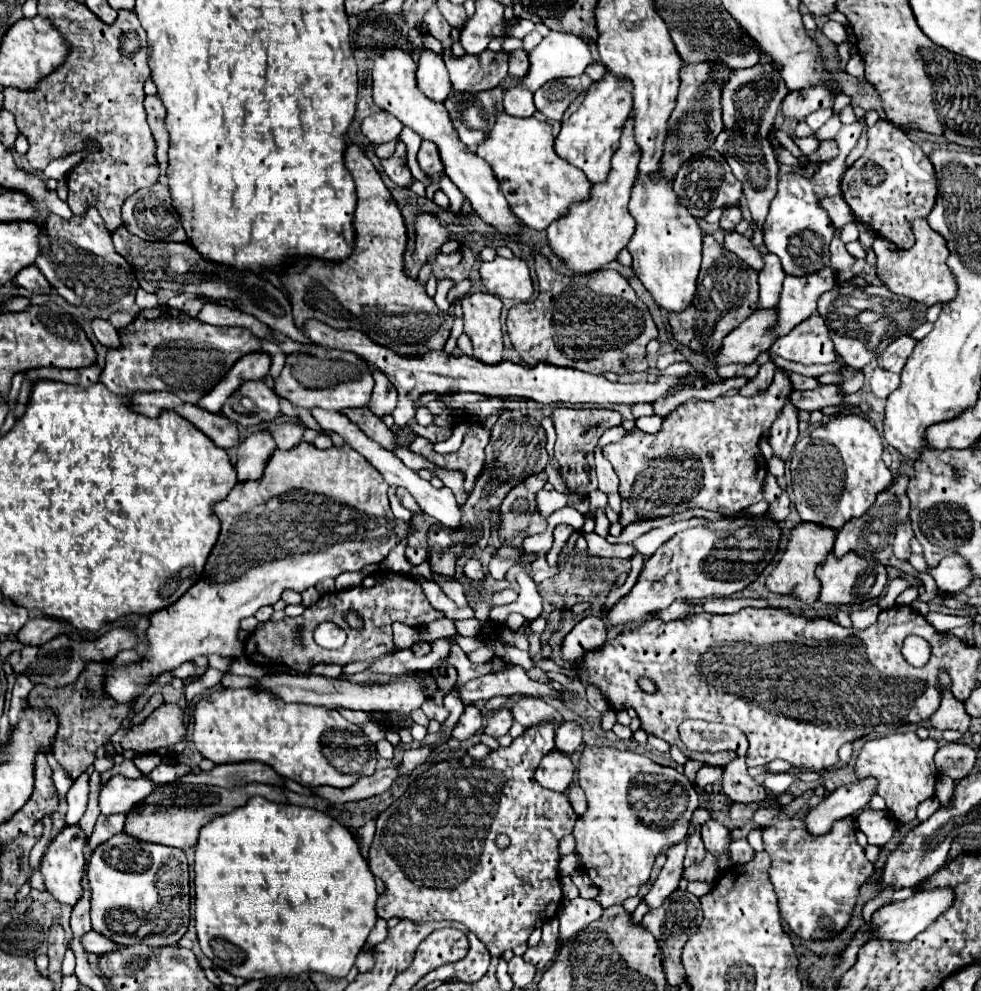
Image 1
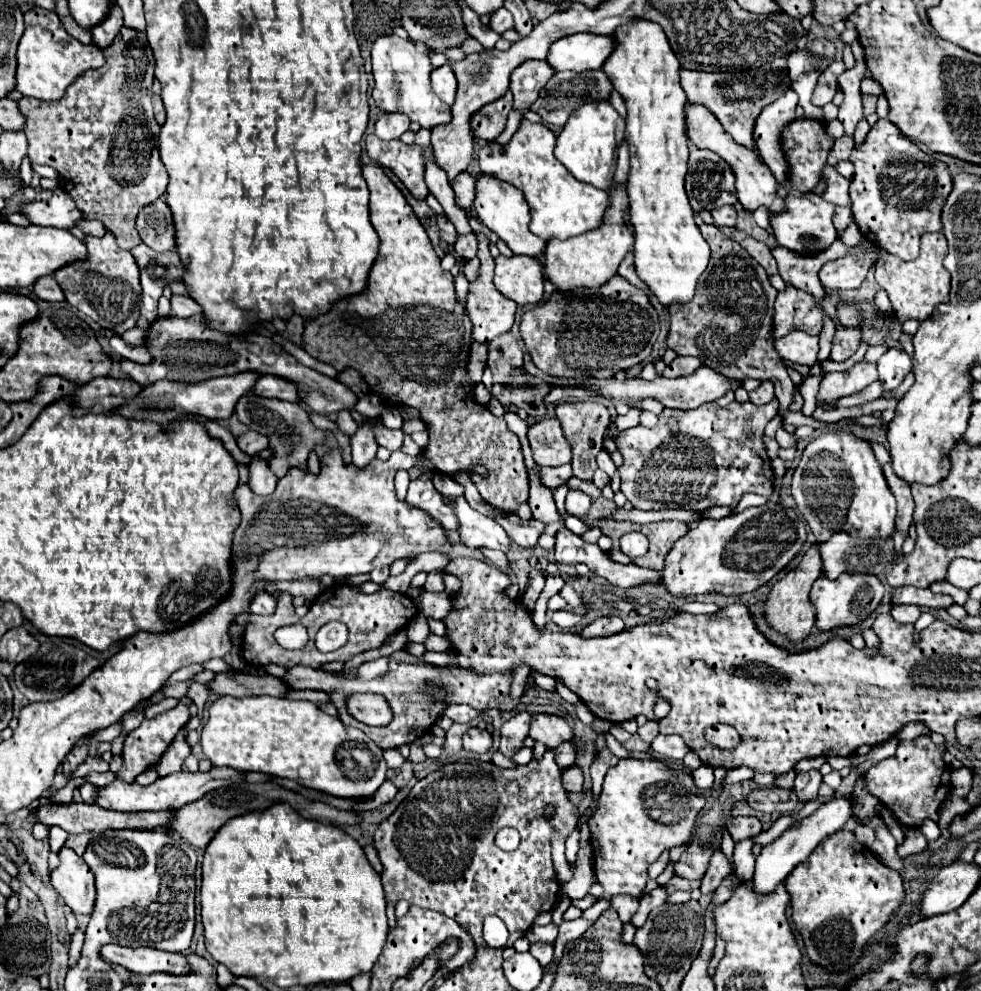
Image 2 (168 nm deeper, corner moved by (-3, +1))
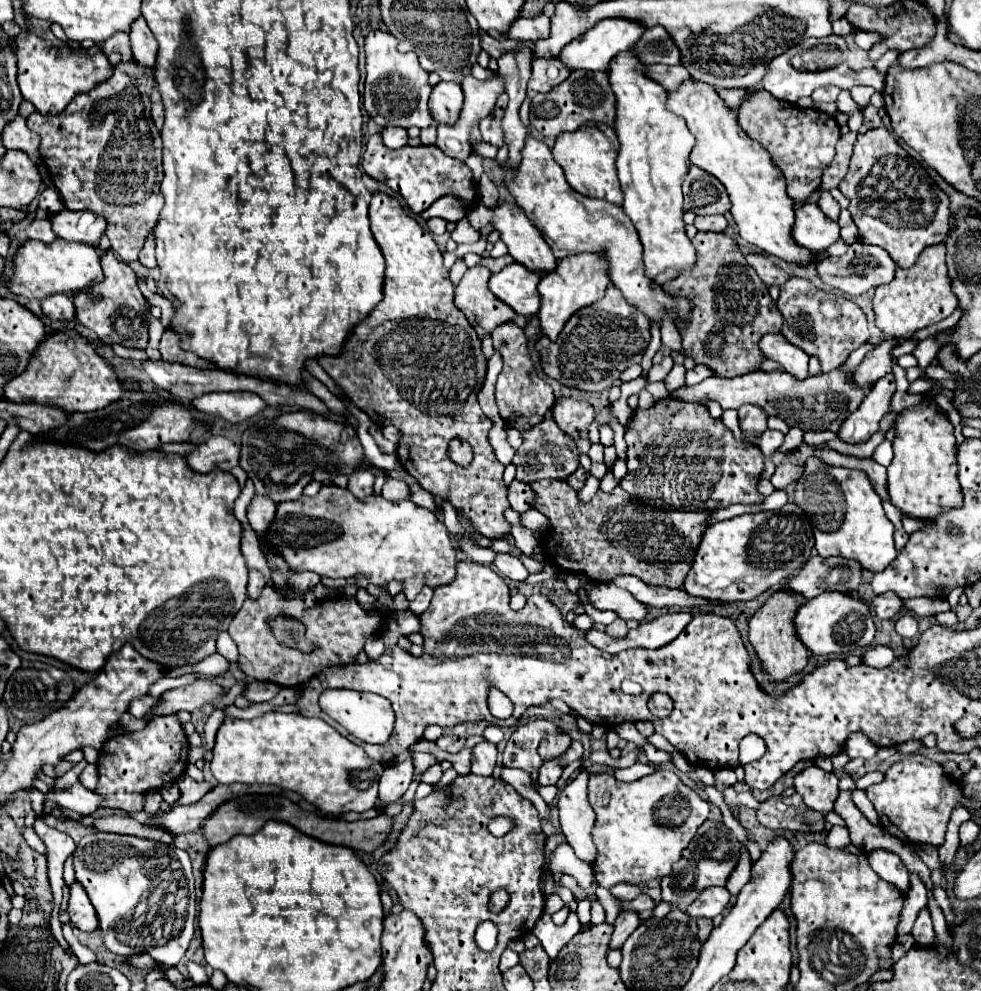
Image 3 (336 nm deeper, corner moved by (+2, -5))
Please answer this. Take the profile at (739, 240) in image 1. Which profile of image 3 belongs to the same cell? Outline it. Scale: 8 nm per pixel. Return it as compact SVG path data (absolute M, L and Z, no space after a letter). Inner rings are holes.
M746 253L744 255L746 257L746 261L756 269L756 273L758 273L758 277L770 287L770 285L784 285L786 281L788 281L788 275L782 271L782 269L778 269L766 255L760 255L760 253Z

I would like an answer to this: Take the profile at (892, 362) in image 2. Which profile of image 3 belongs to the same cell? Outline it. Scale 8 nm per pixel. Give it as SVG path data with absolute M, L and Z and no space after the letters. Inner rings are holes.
M888 373L888 377L882 377L872 385L872 393L862 401L860 409L852 413L844 425L840 427L838 435L846 443L864 443L868 441L880 425L880 419L888 413L890 409L890 399L896 391L896 381L894 375Z

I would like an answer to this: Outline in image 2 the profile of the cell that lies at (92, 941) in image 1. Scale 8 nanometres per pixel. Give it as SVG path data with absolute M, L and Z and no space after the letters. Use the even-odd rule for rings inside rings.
M105 945L101 949L101 957L107 963L115 963L125 967L127 971L151 975L151 973L171 973L171 975L189 975L191 967L183 953L167 953L151 947L121 947L121 945Z

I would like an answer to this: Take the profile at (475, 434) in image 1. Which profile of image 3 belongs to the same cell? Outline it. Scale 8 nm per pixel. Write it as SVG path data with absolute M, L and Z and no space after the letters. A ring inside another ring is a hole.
M372 193L372 199L370 199L370 229L374 233L374 239L376 243L380 245L382 249L382 255L386 257L386 277L384 277L384 299L380 301L380 305L376 305L368 317L364 317L364 321L360 321L358 325L352 327L352 335L348 335L344 347L342 347L342 353L338 355L320 355L318 357L318 363L324 367L324 371L336 381L336 385L352 399L352 403L356 403L362 411L366 411L370 415L370 419L374 423L382 423L382 425L394 425L402 431L402 439L398 443L398 457L400 457L400 463L402 467L420 483L420 487L424 487L426 491L430 491L434 497L436 497L436 503L440 507L440 499L448 499L458 513L466 515L474 527L478 527L478 531L490 539L500 539L504 537L506 533L512 531L512 525L504 519L504 511L510 509L510 501L508 501L508 485L504 483L502 479L502 473L504 473L504 465L496 459L496 453L488 441L488 431L492 427L492 421L482 413L478 401L476 401L476 389L482 387L484 383L484 375L486 375L486 359L480 351L480 339L476 335L476 331L472 329L472 325L466 321L464 313L454 305L454 285L450 283L448 279L448 271L444 269L442 265L442 253L438 249L438 245L434 243L434 239L400 207L400 203L386 195L386 193ZM440 407L462 407L460 413L456 413L456 417L432 417L432 413L440 413ZM452 439L460 439L460 441L466 441L472 451L474 451L474 459L470 461L470 465L466 467L460 467L456 465L450 457L448 457L448 445Z

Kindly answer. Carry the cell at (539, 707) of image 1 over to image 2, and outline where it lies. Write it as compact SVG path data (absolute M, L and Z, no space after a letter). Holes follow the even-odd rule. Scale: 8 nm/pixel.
M533 715L533 723L531 723L531 733L529 733L535 741L543 743L549 749L555 749L557 745L571 741L573 739L573 729L569 727L569 723L563 717L557 715Z

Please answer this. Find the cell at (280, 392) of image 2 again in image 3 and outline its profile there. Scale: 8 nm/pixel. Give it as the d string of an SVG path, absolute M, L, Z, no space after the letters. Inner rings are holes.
M236 391L236 393L206 393L192 401L192 407L196 407L202 413L222 417L230 423L246 421L260 411L266 409L266 401L250 391Z

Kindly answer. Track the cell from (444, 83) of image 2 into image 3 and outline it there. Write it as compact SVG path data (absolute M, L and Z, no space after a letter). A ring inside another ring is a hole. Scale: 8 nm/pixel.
M440 81L438 85L434 85L430 95L430 113L436 119L436 123L452 125L460 115L462 99L464 95L458 83Z

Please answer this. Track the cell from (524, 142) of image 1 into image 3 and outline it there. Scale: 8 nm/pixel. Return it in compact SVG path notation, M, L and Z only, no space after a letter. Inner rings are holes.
M528 137L520 169L508 169L508 163L504 161L502 171L504 171L504 187L516 199L516 205L542 233L544 241L550 245L556 259L582 251L604 251L610 261L608 275L612 283L624 293L626 301L636 305L642 313L646 313L648 319L660 321L662 309L666 309L672 319L688 317L688 309L692 307L690 301L670 299L660 287L652 287L652 281L644 275L642 245L638 241L638 233L632 221L628 221L628 215L622 211L622 207L576 193L566 183L562 167L552 159L550 147L546 143Z

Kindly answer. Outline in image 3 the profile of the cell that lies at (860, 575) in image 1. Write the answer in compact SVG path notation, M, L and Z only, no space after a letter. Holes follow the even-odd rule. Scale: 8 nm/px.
M822 593L812 601L806 601L796 613L796 633L800 641L814 655L830 653L856 653L872 643L874 621L870 617L868 605L848 593Z

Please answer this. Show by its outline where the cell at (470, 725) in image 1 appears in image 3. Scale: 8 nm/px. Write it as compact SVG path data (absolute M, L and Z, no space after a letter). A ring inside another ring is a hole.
M482 741L472 749L472 773L476 775L492 775L496 765L496 745L490 741Z

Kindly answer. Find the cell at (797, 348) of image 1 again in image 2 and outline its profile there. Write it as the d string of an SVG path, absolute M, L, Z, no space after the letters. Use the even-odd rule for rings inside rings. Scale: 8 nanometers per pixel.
M791 331L789 335L775 339L775 347L785 361L811 367L817 361L817 341L819 337L813 337L805 331Z

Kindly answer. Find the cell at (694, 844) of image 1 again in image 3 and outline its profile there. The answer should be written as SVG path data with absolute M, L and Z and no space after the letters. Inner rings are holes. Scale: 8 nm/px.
M706 821L704 825L700 825L688 849L684 849L680 861L672 865L672 873L662 879L662 899L676 903L678 909L686 911L686 907L700 895L702 889L712 887L712 885L726 885L726 879L736 865L738 851L740 851L740 843L734 837L734 833L726 829L724 823Z

